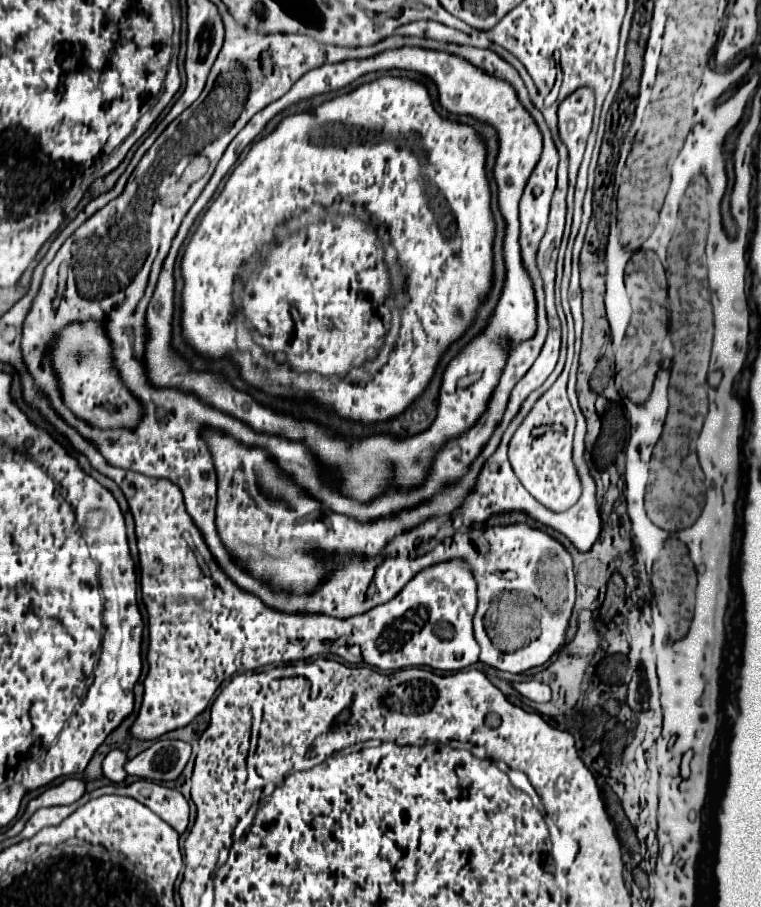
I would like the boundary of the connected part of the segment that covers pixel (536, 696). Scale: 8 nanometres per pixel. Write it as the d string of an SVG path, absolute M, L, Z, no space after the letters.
M524 681L524 683L514 683L516 691L520 691L520 695L528 697L530 701L536 703L546 703L552 697L552 691L548 685L540 683L540 681Z

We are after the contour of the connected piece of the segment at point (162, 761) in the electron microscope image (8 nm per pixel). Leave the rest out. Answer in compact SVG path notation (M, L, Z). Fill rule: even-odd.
M158 739L150 749L126 763L126 773L150 781L174 781L190 759L190 743Z

